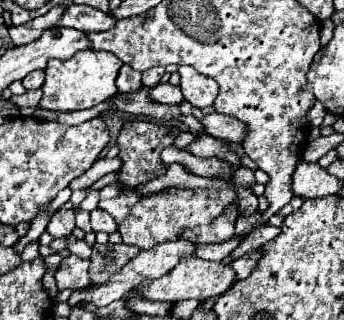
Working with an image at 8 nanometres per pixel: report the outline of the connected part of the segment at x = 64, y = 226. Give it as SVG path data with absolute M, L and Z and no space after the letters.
M59 209L59 211L51 217L51 221L49 221L49 225L47 225L45 231L47 231L51 237L65 237L65 235L71 235L73 227L75 227L75 211Z

